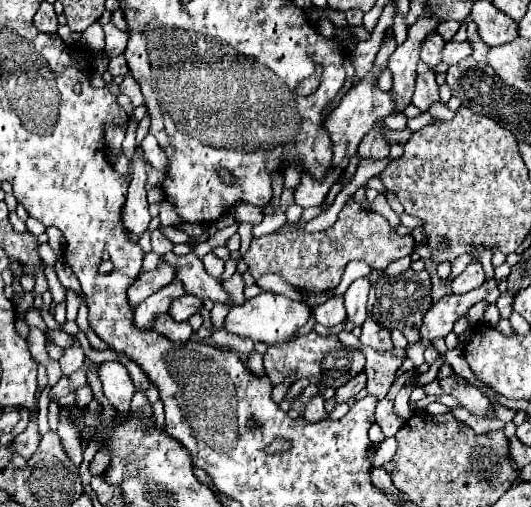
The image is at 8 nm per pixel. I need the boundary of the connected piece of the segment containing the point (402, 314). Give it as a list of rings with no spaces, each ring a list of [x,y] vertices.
[[[407,269],[401,275],[395,275],[395,277],[387,277],[385,275],[385,277],[381,277],[375,283],[375,289],[377,289],[377,301],[373,305],[371,317],[375,321],[379,321],[379,325],[383,325],[387,329],[399,327],[411,345],[419,343],[421,341],[419,327],[421,327],[423,315],[433,305],[433,301],[431,301],[431,277],[429,277],[429,273],[427,271]]]

